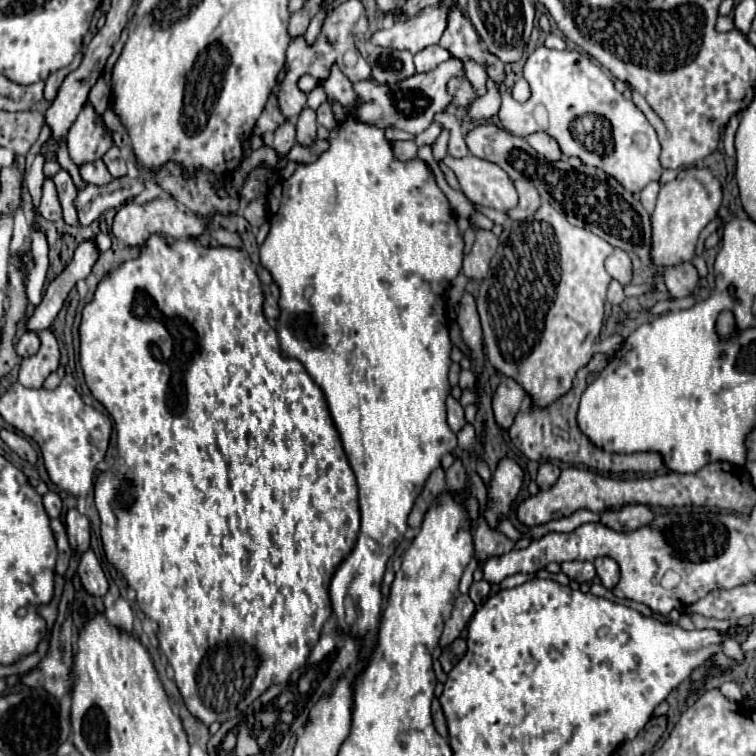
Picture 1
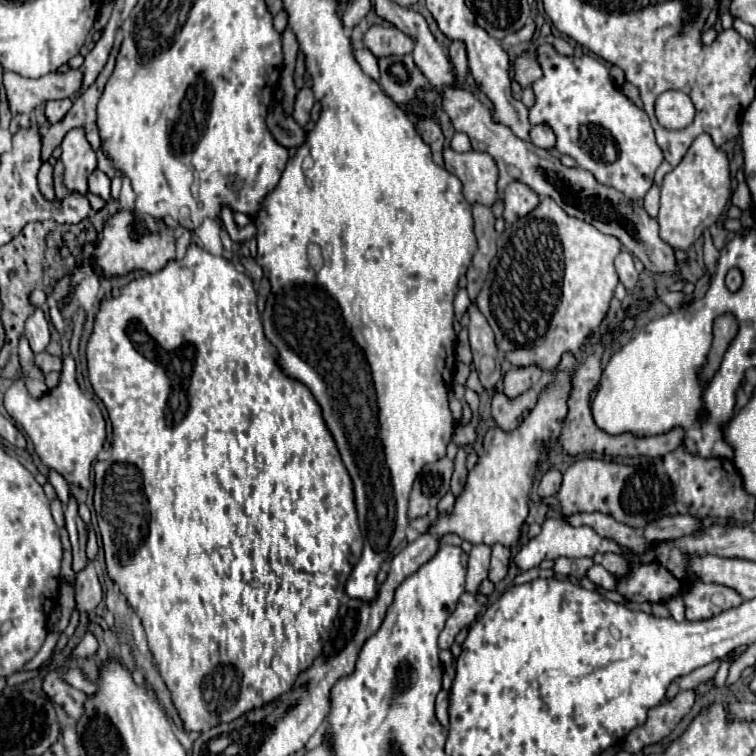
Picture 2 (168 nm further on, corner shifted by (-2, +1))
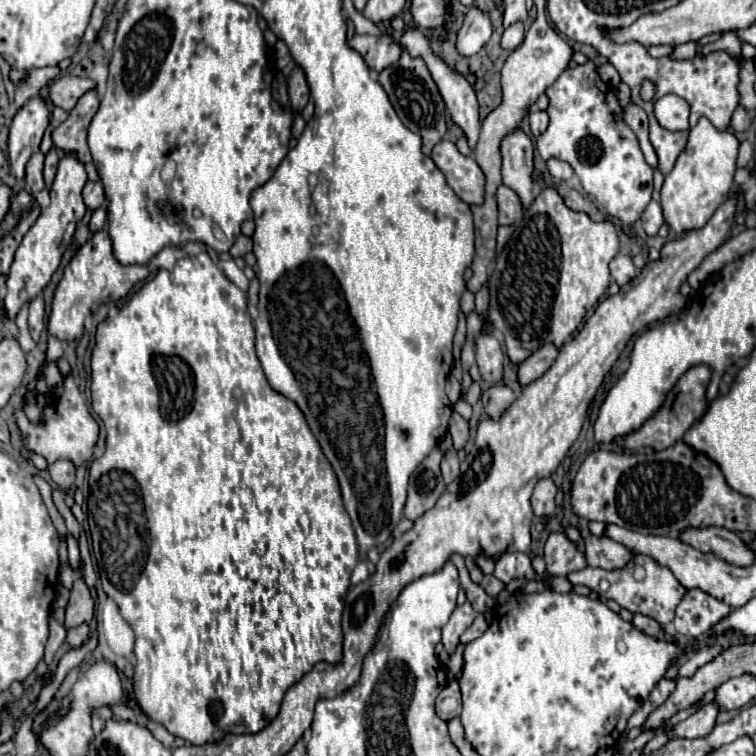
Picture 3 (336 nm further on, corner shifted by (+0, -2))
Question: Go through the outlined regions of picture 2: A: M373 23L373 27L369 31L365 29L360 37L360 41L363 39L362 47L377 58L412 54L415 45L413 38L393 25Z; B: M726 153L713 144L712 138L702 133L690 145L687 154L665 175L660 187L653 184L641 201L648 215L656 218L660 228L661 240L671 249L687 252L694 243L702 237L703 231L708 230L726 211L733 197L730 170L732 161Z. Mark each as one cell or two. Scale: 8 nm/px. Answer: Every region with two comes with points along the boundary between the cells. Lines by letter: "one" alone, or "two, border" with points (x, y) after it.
A: one
B: two, border (660, 187), (659, 207), (656, 217)

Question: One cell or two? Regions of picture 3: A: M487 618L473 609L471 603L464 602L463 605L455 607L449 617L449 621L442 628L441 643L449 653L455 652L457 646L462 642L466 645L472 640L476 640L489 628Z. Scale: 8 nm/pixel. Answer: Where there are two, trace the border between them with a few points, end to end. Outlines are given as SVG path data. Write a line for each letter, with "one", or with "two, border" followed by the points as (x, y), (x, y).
A: two, border (478, 613), (459, 636), (460, 641)

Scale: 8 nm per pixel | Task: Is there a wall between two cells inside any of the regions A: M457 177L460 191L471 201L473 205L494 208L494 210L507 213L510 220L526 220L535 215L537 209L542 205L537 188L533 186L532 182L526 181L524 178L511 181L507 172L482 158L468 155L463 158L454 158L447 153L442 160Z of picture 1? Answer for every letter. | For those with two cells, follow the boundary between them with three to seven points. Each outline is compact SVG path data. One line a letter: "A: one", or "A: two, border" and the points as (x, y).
A: two, border (514, 181), (513, 185), (516, 190), (517, 203), (507, 212)

